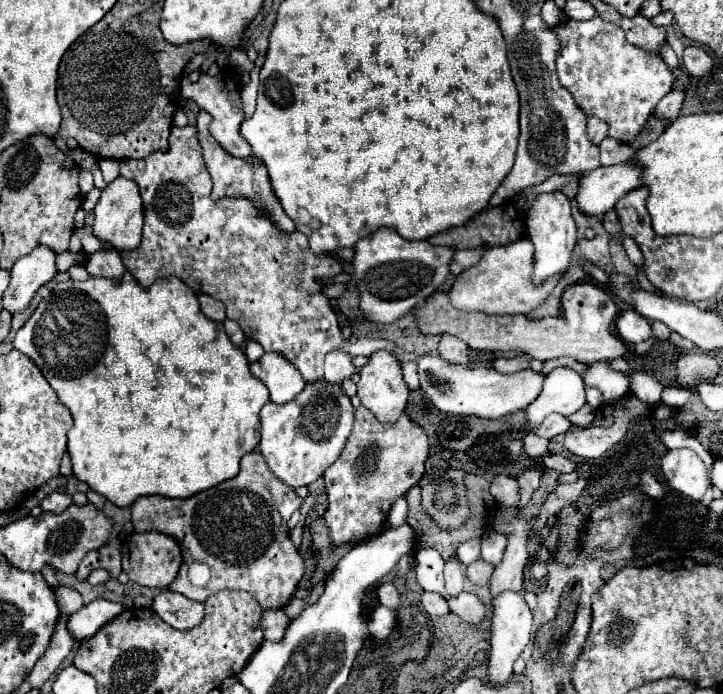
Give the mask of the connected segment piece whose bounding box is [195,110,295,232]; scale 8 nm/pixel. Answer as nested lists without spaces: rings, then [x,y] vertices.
[[[199,112],[197,114],[197,138],[199,138],[199,144],[203,148],[203,158],[205,158],[205,164],[207,164],[207,170],[211,174],[211,180],[213,180],[213,198],[223,198],[223,196],[247,196],[251,198],[257,206],[265,206],[267,212],[271,212],[271,216],[275,218],[275,224],[281,226],[283,232],[293,232],[295,230],[295,224],[283,214],[283,208],[279,204],[279,200],[275,200],[273,192],[271,192],[271,184],[269,184],[269,176],[267,172],[263,170],[261,164],[253,162],[253,158],[233,158],[231,154],[227,154],[219,144],[217,140],[209,134],[209,122],[211,122],[211,116],[207,112]]]

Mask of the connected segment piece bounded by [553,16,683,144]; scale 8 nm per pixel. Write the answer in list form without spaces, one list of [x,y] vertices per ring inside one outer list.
[[[601,16],[585,22],[567,20],[553,32],[561,42],[555,62],[561,86],[573,94],[587,118],[601,118],[609,126],[609,136],[623,144],[631,144],[641,134],[657,102],[675,88],[683,74],[681,68],[671,70],[661,56],[629,44],[623,30]]]

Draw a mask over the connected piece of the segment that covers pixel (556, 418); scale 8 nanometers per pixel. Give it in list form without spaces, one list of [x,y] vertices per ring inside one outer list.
[[[551,414],[551,416],[547,416],[547,418],[543,420],[543,424],[535,430],[535,434],[541,436],[541,438],[551,440],[551,438],[555,438],[557,434],[569,432],[571,428],[573,428],[573,424],[571,424],[565,416],[561,416],[561,414]]]

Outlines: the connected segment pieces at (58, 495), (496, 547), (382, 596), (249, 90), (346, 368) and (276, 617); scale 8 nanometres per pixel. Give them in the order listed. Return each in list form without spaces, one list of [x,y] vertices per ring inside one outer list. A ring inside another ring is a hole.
[[[55,490],[55,492],[51,492],[49,496],[45,496],[45,500],[41,502],[41,510],[59,514],[59,512],[63,512],[69,504],[71,504],[71,496],[69,496],[69,494],[65,494],[65,492]]]
[[[487,532],[483,536],[483,542],[481,542],[481,560],[497,566],[501,562],[501,558],[503,558],[505,546],[507,546],[507,536],[505,534]]]
[[[381,584],[377,588],[377,596],[379,596],[379,602],[383,606],[389,606],[395,614],[399,614],[399,602],[401,602],[401,596],[397,592],[397,588],[393,584]]]
[[[255,66],[251,72],[249,72],[249,82],[243,86],[243,92],[241,92],[241,100],[243,100],[243,110],[245,110],[245,116],[251,116],[255,112],[255,100],[257,100],[257,86],[259,86],[259,66]]]
[[[335,350],[325,358],[325,376],[323,376],[325,382],[341,386],[353,374],[355,374],[355,366],[351,364],[351,356]]]
[[[265,610],[261,616],[261,630],[265,640],[271,642],[279,642],[285,634],[285,630],[289,628],[289,618],[283,610]]]

